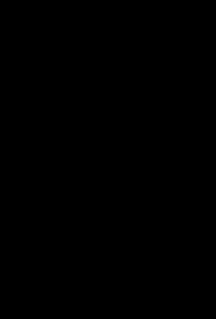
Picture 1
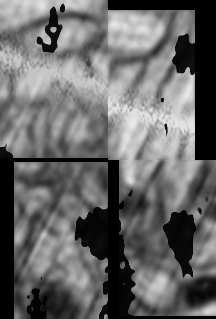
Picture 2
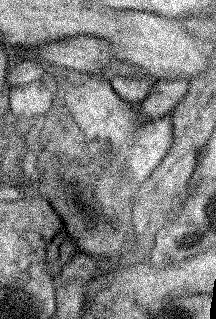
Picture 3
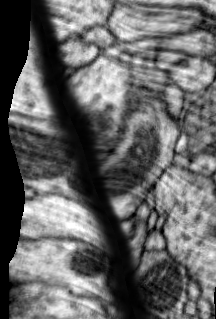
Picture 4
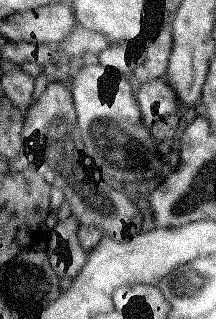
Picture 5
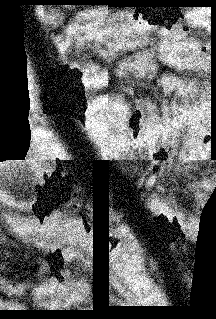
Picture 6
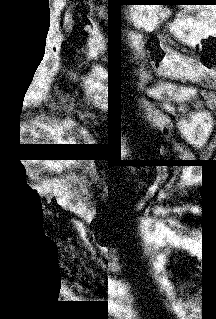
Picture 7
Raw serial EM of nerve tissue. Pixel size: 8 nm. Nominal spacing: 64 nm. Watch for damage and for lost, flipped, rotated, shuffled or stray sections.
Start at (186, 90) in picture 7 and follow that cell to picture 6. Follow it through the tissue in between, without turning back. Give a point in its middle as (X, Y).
(168, 84)

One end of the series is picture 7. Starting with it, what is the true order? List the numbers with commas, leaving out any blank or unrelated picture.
7, 6, 5, 4, 3, 2

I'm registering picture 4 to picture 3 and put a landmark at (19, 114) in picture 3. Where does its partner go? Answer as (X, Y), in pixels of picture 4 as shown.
(205, 83)

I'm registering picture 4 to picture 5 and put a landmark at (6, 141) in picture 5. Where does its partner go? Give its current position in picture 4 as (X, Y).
(198, 134)

